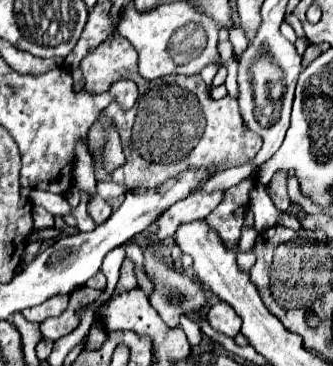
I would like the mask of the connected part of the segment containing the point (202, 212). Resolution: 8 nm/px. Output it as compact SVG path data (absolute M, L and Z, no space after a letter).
M214 191L214 193L192 193L182 203L176 203L176 207L170 207L168 213L162 215L162 219L158 221L158 227L160 227L158 241L172 237L180 223L206 219L222 199L224 199L224 191Z

